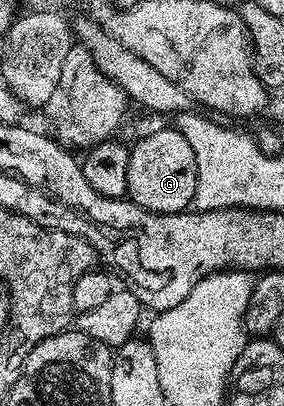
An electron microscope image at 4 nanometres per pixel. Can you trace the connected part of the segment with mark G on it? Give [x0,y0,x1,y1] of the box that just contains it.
[127,129,196,215]

